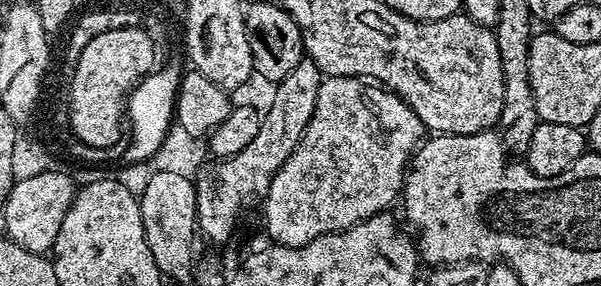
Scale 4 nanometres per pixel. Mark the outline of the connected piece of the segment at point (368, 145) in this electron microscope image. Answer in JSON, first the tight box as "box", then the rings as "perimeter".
{"box":[262,77,426,246],"perimeter":[[[325,77],[318,88],[318,102],[314,104],[314,116],[310,120],[310,124],[306,128],[306,132],[302,136],[298,148],[292,153],[290,160],[286,160],[286,164],[282,164],[282,168],[274,176],[267,194],[262,199],[262,207],[264,206],[264,226],[268,229],[269,236],[272,237],[269,239],[277,246],[301,246],[318,236],[336,234],[339,230],[350,228],[370,216],[387,211],[389,209],[388,205],[395,198],[397,201],[401,197],[404,187],[404,175],[408,172],[409,161],[412,155],[415,154],[416,147],[420,145],[425,134],[426,131],[422,120],[418,120],[416,113],[401,98],[392,93],[391,90],[371,80],[362,78]]]}

